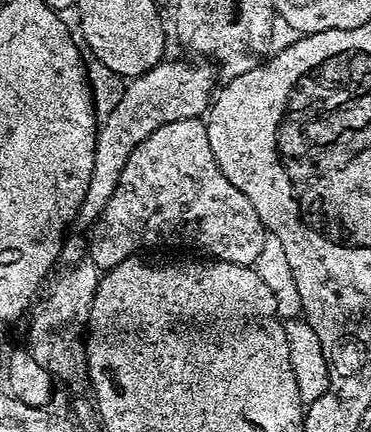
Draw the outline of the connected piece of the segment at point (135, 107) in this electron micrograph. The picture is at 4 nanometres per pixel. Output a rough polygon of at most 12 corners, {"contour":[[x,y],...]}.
{"contour":[[164,61],[98,124],[76,228],[102,220],[149,133],[210,108],[217,71]]}

